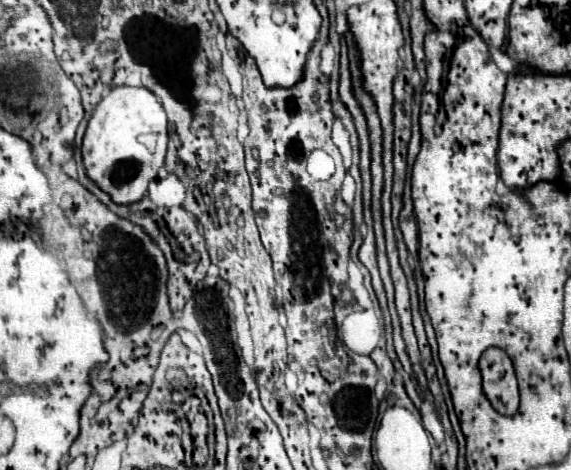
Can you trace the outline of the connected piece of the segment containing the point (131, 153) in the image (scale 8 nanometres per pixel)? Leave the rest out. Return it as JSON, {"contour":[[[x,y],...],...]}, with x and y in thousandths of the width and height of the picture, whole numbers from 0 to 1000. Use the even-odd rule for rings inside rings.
{"contour":[[[205,183],[180,209],[145,289],[145,349],[152,374],[194,413],[205,434],[229,434],[254,417],[257,396],[275,379],[292,323],[292,243],[271,200],[254,187]]]}

